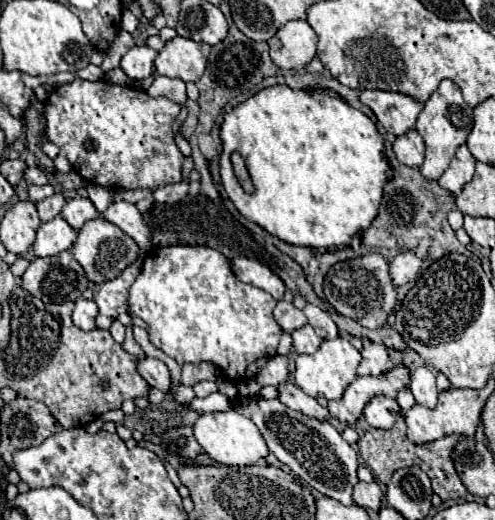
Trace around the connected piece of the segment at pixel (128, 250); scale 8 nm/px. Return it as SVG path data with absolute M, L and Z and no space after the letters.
M97 217L97 219L91 219L83 225L83 229L77 235L77 241L71 247L71 255L85 269L87 279L95 285L101 285L105 281L119 277L133 261L137 261L141 257L141 249L119 227L105 221L103 217Z

